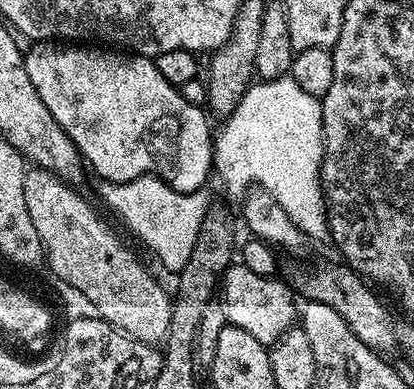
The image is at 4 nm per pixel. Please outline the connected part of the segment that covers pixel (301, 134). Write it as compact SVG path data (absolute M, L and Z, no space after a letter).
M292 77L277 78L264 82L261 80L255 81L247 90L246 95L240 100L240 104L236 104L236 108L231 114L225 115L222 126L222 131L217 131L214 138L214 165L213 169L216 171L216 178L226 185L226 190L231 194L235 200L241 199L246 191L251 189L255 184L263 186L268 192L272 192L272 196L276 196L276 200L284 208L284 212L288 212L288 216L292 220L292 224L296 224L300 228L300 232L306 234L307 239L314 240L314 238L325 239L329 235L328 220L326 219L326 201L322 198L322 183L320 181L322 176L322 103L316 96L308 96L308 92L304 92L304 88L300 88L300 84L296 84L296 80Z

